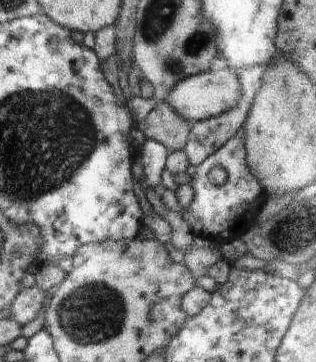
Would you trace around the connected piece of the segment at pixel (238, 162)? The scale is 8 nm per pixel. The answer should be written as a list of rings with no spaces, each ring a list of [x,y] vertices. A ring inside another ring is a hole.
[[[242,135],[233,136],[215,153],[206,157],[199,165],[191,179],[194,189],[193,201],[187,209],[181,211],[183,220],[189,225],[195,236],[205,237],[214,243],[226,243],[240,237],[256,216],[265,201],[265,191],[257,181],[252,169],[247,165],[245,142]],[[213,167],[221,167],[227,173],[223,185],[215,185],[209,180],[209,172]]]

